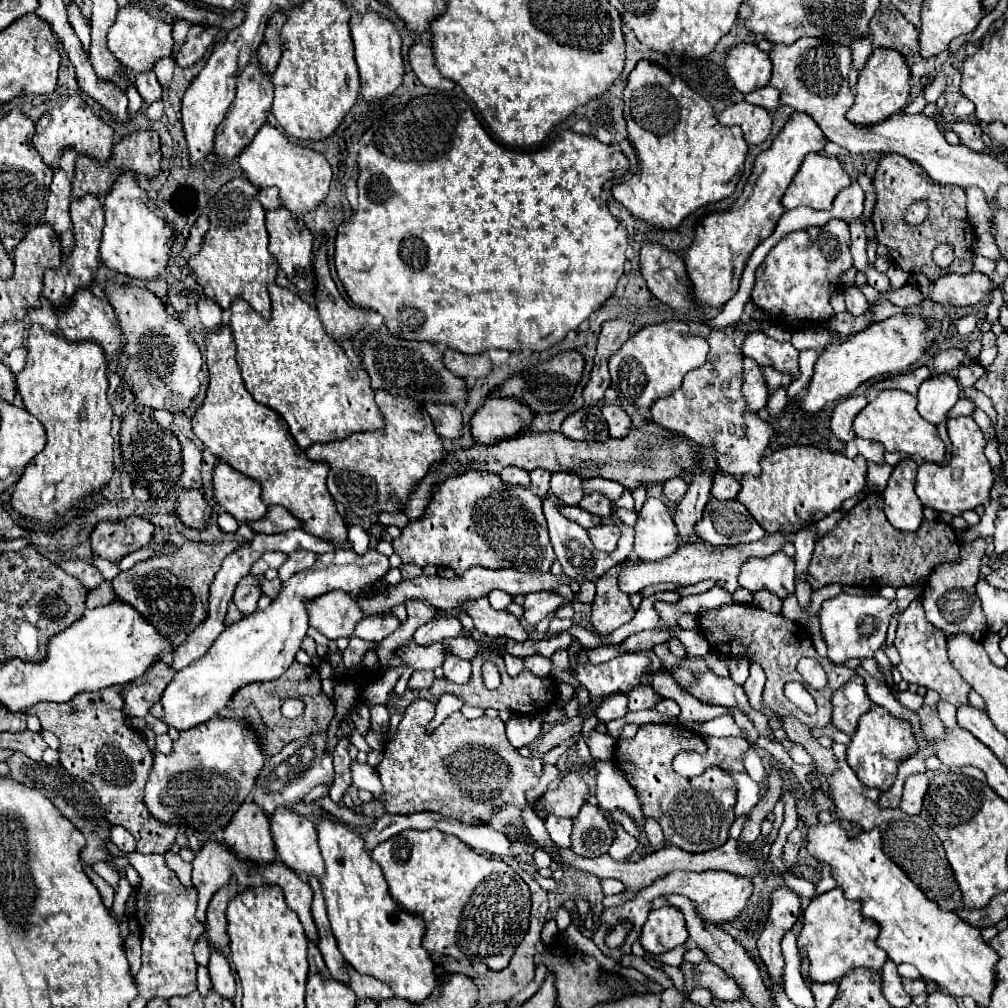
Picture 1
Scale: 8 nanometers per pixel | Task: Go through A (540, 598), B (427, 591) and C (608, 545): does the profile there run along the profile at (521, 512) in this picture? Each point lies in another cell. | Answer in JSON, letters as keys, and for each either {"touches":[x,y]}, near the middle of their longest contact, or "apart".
{"A":"apart","B":{"touches":[504,568]},"C":"apart"}

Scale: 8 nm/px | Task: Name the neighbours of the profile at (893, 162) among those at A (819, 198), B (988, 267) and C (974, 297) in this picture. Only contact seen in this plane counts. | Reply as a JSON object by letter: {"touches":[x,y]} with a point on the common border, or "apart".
{"A":"apart","B":{"touches":[973,262]},"C":{"touches":[952,272]}}

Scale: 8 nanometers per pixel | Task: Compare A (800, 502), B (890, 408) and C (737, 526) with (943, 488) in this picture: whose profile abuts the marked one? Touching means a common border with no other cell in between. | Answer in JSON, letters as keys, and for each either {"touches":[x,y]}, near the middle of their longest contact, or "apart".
{"A":"apart","B":{"touches":[932,462]},"C":"apart"}

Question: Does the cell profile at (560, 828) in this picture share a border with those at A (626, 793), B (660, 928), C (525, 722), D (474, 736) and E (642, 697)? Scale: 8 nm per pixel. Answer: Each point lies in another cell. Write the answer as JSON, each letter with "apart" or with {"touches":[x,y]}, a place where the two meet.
{"A":"apart","B":"apart","C":"apart","D":"apart","E":"apart"}

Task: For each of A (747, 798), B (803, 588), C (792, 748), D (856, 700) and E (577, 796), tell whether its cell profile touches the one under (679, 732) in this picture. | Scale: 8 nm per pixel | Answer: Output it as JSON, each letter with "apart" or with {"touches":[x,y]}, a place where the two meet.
{"A":{"touches":[736,796]},"B":"apart","C":"apart","D":"apart","E":"apart"}

